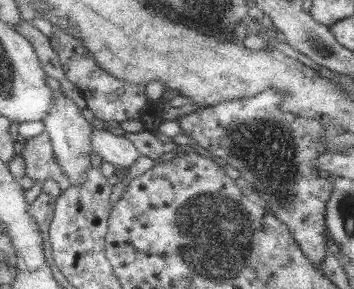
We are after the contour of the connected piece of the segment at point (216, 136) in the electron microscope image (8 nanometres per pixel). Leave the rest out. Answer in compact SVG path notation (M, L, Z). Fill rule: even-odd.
M268 87L254 97L200 107L175 120L179 131L192 138L198 147L239 171L247 191L255 192L268 211L287 224L303 254L318 270L327 251L324 205L330 197L330 183L316 177L312 161L327 149L322 139L322 143L318 141L318 133L323 133L323 124L318 119L306 119L283 111L279 103L284 96L283 91Z

